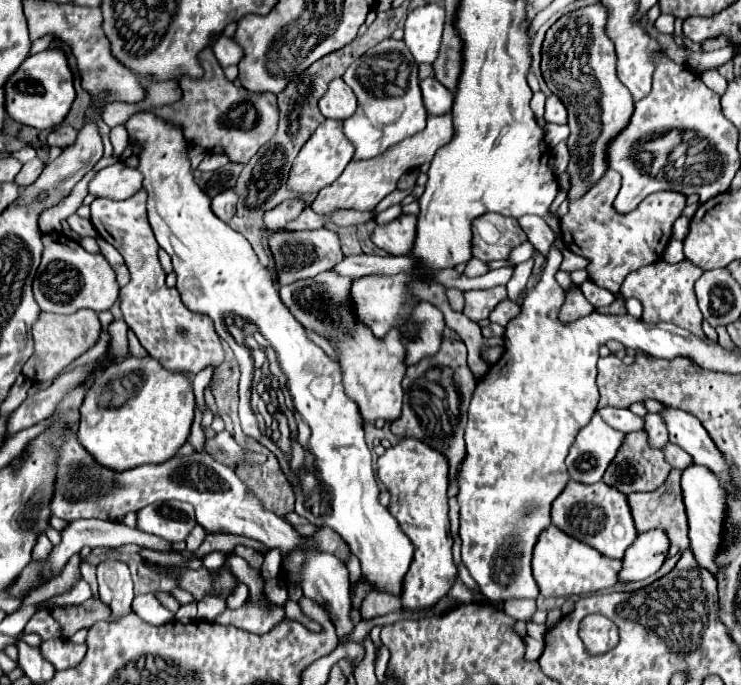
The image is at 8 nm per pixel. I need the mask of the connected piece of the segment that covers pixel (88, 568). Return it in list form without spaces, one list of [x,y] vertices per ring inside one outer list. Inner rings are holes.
[[[80,561],[79,568],[81,570],[81,575],[83,575],[83,579],[91,585],[93,599],[99,599],[99,593],[97,593],[97,579],[95,579],[95,567],[93,567],[93,565],[87,565],[85,561]]]

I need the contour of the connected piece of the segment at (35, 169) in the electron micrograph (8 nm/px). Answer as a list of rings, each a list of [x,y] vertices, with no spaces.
[[[41,159],[27,161],[27,163],[23,165],[23,169],[17,173],[15,183],[17,183],[19,187],[27,187],[27,185],[35,183],[35,181],[37,181],[37,177],[41,175],[41,169],[43,169],[43,167],[45,167],[45,163],[43,163]]]

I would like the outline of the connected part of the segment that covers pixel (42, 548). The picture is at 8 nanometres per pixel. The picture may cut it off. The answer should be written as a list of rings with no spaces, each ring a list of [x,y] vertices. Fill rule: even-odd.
[[[39,535],[39,539],[37,539],[37,545],[35,545],[35,549],[33,549],[33,559],[43,559],[43,557],[47,557],[49,555],[49,551],[51,551],[51,541],[45,537],[45,535]]]

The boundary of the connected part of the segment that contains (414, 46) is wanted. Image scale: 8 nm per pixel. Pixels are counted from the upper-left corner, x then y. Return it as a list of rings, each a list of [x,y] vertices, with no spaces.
[[[437,3],[417,7],[407,15],[403,41],[417,63],[433,63],[437,59],[443,27],[445,9]]]

